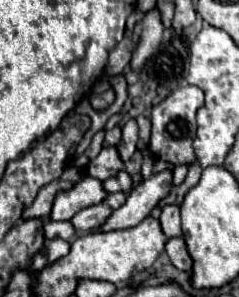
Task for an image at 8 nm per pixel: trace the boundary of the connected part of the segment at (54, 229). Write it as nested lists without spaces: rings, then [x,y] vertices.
[[[45,220],[45,226],[43,226],[43,232],[45,232],[45,240],[53,240],[53,238],[63,238],[67,242],[71,242],[77,232],[73,228],[71,222],[53,222],[53,220]]]

